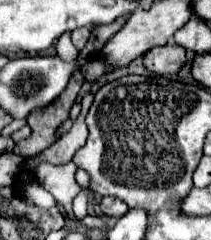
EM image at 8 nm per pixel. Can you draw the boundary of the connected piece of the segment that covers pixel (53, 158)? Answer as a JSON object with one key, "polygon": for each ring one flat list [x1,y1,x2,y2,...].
{"polygon":[[87,92,87,94,83,96,83,100,81,100,81,112,79,112,77,120,73,122,71,130,69,130,67,134,63,134,53,146,49,146,47,150,43,150,43,152,35,158,35,162,27,164,29,170,31,170,39,160,45,160,45,162,51,162,51,164,67,164,67,162,71,162,73,154,75,154,75,152,85,144,85,140,87,140,85,116,87,116,87,112,89,112,91,102,93,102,93,92]]}

